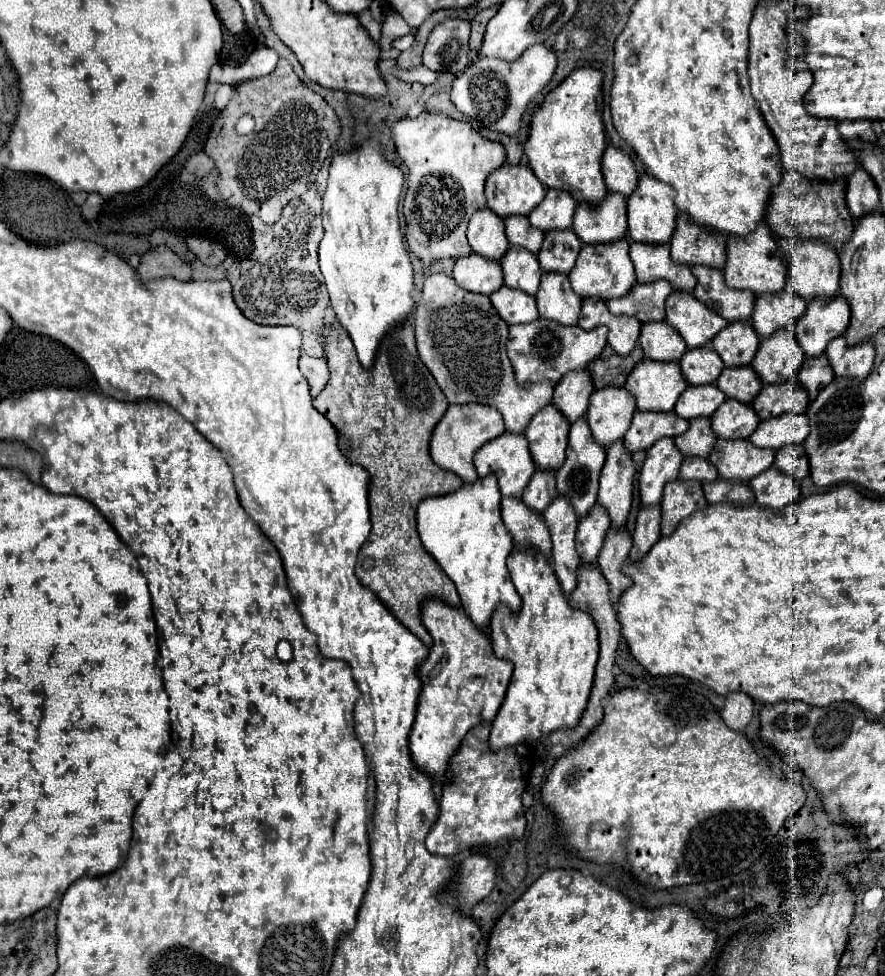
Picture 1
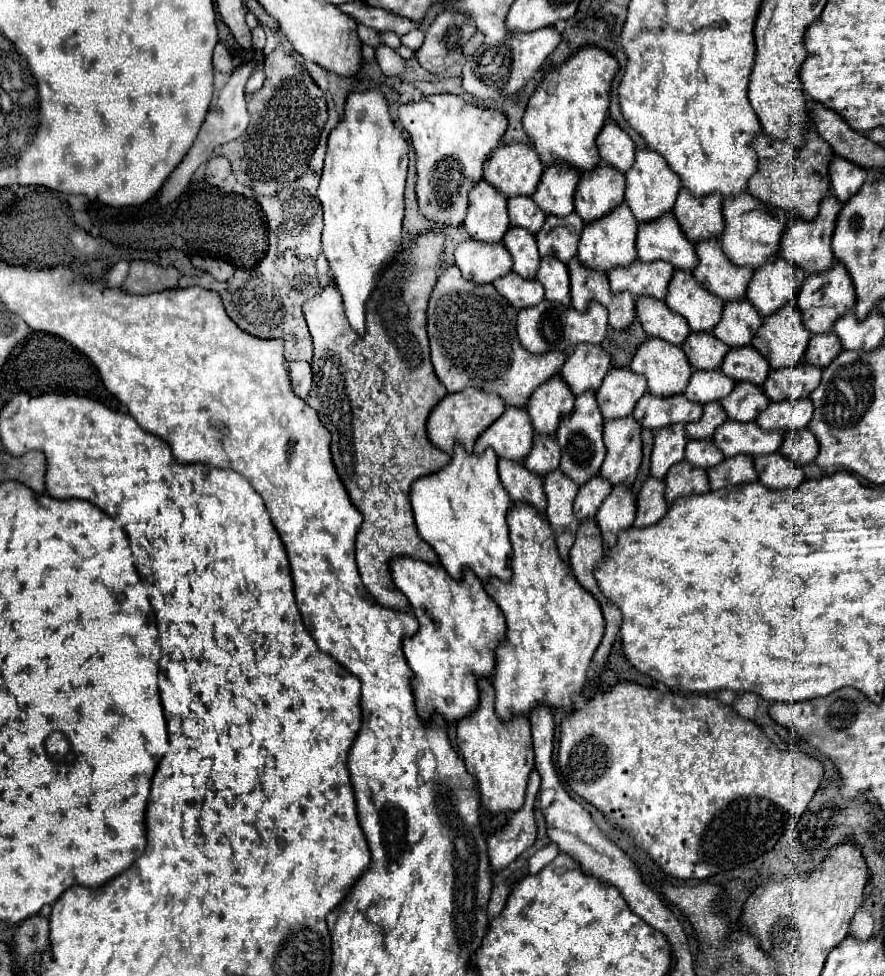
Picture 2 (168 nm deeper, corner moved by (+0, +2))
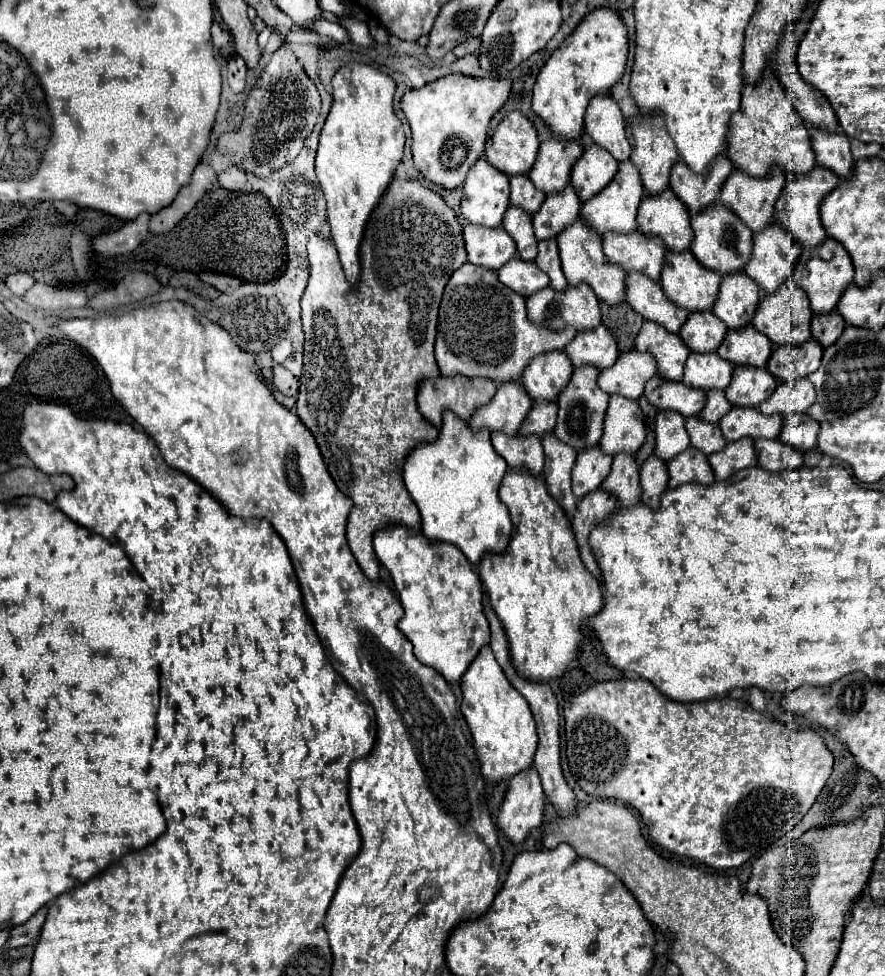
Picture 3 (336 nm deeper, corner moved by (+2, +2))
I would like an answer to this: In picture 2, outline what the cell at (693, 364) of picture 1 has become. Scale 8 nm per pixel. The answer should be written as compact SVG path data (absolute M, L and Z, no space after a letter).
M689 335L681 349L687 355L691 367L697 371L719 369L723 357L729 351L729 347L723 347L723 343L719 343L719 339L715 339L713 335Z

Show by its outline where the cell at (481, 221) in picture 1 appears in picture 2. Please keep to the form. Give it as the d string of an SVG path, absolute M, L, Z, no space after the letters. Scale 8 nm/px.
M477 183L471 189L469 209L463 225L469 237L475 241L501 243L509 229L507 199L503 199L503 195L495 195L487 183Z

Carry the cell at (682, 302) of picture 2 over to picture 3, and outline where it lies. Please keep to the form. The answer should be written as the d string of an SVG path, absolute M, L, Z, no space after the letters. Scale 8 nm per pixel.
M667 251L665 253L665 265L661 271L661 287L665 295L679 307L687 311L711 309L719 293L719 283L721 283L721 275L717 271L709 271L707 267L699 265L699 261L695 259L691 251L681 251L681 253Z

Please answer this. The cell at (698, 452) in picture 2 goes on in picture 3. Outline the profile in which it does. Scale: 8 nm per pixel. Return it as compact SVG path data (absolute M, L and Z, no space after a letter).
M697 415L687 417L685 427L687 427L687 433L691 437L691 445L697 447L699 451L703 451L705 455L721 451L727 443L717 423L707 423L705 419L701 419Z

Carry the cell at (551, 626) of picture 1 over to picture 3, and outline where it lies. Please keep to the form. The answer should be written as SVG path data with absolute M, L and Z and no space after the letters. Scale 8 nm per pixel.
M507 469L501 487L501 501L509 507L513 519L513 531L509 545L503 553L485 553L479 563L479 577L489 595L493 611L499 615L511 649L513 665L517 673L533 681L553 681L563 677L567 663L575 661L581 645L581 623L587 621L603 607L601 583L585 569L579 547L571 529L571 519L565 515L563 507L547 491L545 479L541 475L531 475L525 469Z

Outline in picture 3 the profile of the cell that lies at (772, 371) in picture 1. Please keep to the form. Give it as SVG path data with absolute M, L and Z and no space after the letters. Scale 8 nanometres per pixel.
M789 277L773 295L765 295L753 315L751 325L765 333L775 345L787 345L787 343L805 343L811 337L811 317L813 311L809 307L809 299L801 287Z

